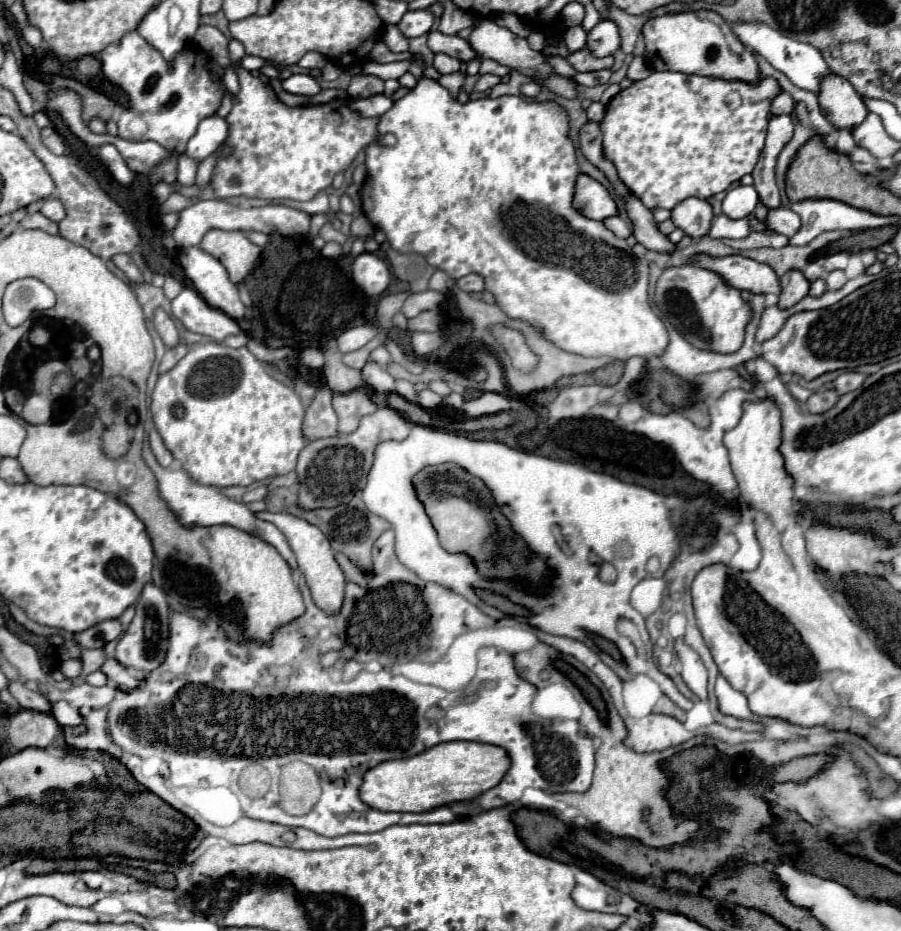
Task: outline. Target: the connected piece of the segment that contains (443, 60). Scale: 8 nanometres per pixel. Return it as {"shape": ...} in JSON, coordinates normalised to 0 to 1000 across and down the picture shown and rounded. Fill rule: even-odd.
{"shape":[[[485,57],[483,63],[481,63],[481,72],[483,72],[489,81],[494,81],[494,78],[505,78],[505,76],[512,74],[512,66],[505,63],[505,61],[498,61],[498,59],[494,59],[494,57]]]}

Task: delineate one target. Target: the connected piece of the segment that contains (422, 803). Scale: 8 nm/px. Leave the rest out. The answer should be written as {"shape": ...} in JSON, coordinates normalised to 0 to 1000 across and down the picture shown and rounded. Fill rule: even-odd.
{"shape":[[[503,796],[483,800],[461,813],[425,817],[405,830],[401,858],[421,871],[476,871],[503,860],[525,858],[549,845],[565,826],[565,813],[556,802]]]}

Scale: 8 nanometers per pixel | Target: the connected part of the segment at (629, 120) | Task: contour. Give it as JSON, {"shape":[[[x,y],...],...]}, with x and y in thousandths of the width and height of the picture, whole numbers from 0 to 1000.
{"shape":[[[725,76],[718,85],[705,87],[676,108],[667,130],[669,166],[683,177],[687,192],[718,224],[747,224],[762,212],[787,214],[838,182],[851,145],[856,108],[865,100],[869,100],[869,96],[856,83],[845,83],[840,91],[834,91],[778,81]]]}

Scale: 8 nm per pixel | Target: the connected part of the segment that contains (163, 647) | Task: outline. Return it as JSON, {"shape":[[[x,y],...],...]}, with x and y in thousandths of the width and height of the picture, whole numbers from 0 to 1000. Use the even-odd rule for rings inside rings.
{"shape":[[[163,626],[159,631],[154,646],[150,648],[150,663],[130,691],[128,708],[134,714],[152,716],[152,719],[165,723],[181,712],[183,701],[185,701],[185,684],[188,684],[188,650],[185,650],[183,637],[181,637],[179,631]]]}

